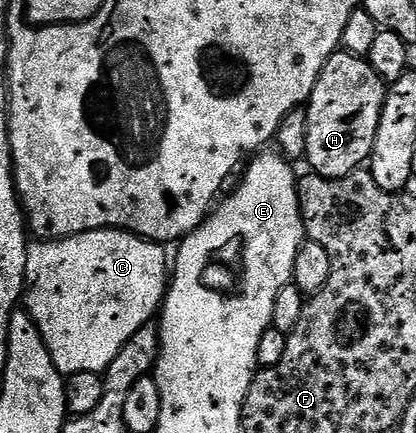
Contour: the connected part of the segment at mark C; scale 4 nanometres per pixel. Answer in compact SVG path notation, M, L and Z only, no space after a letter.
M94 229L78 233L72 237L61 237L58 239L43 239L38 243L32 244L27 251L27 280L25 282L25 309L35 318L37 327L45 339L45 347L51 352L51 358L60 373L70 375L89 371L90 373L102 374L117 359L121 347L141 331L141 327L148 324L160 312L163 299L167 296L169 288L169 253L162 244L157 241L148 241L146 237L138 237L136 233L129 233L125 229Z

